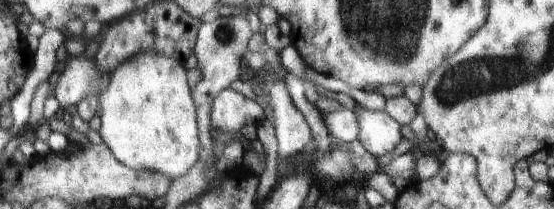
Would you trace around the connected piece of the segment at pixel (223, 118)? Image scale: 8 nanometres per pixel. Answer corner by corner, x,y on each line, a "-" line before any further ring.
230,87
217,94
212,103
212,125
215,135
225,131
225,133
232,133
237,138
242,132
249,132
266,117
267,115
261,105

